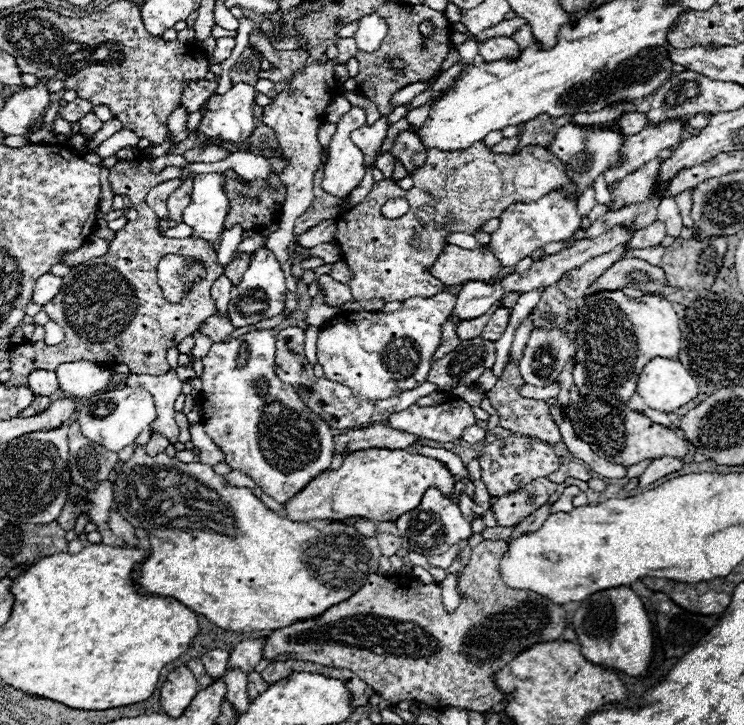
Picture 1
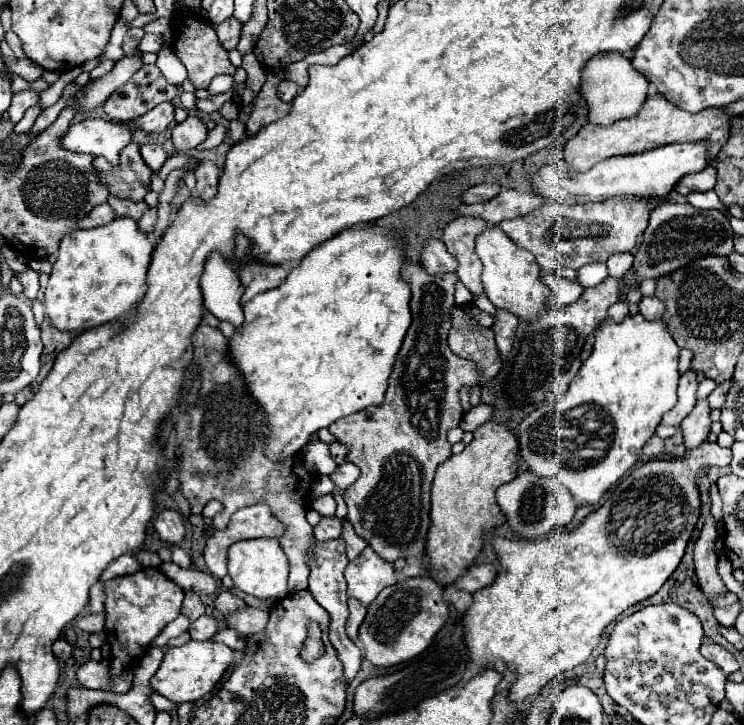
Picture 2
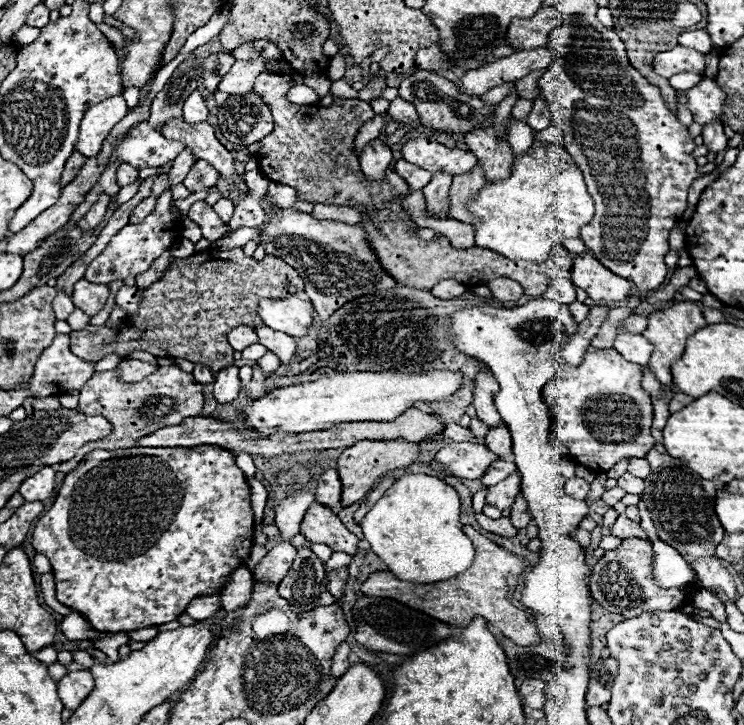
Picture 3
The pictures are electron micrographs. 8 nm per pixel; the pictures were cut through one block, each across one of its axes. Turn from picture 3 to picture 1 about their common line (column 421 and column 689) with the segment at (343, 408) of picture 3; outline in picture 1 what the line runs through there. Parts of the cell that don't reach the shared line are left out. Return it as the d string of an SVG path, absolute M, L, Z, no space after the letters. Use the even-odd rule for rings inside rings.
M654 358L640 372L638 394L648 408L674 412L698 396L698 384L678 360Z

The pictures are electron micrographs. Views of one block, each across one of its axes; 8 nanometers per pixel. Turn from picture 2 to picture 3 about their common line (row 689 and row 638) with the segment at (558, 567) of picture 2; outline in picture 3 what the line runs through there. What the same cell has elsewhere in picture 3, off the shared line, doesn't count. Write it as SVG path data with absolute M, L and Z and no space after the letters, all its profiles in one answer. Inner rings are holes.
M464 526L466 536L476 544L476 560L474 564L448 580L442 582L432 582L432 584L416 584L416 582L404 582L398 580L392 572L374 572L360 588L362 594L366 596L386 596L400 600L402 604L408 604L412 608L420 608L422 612L428 612L430 616L436 616L444 620L450 626L464 628L464 624L470 624L476 616L482 616L488 624L496 626L504 636L512 638L520 646L536 646L542 642L534 616L526 614L524 610L516 608L510 598L516 592L516 584L522 572L530 568L528 560L494 544L486 536L482 536L478 530L472 526Z

